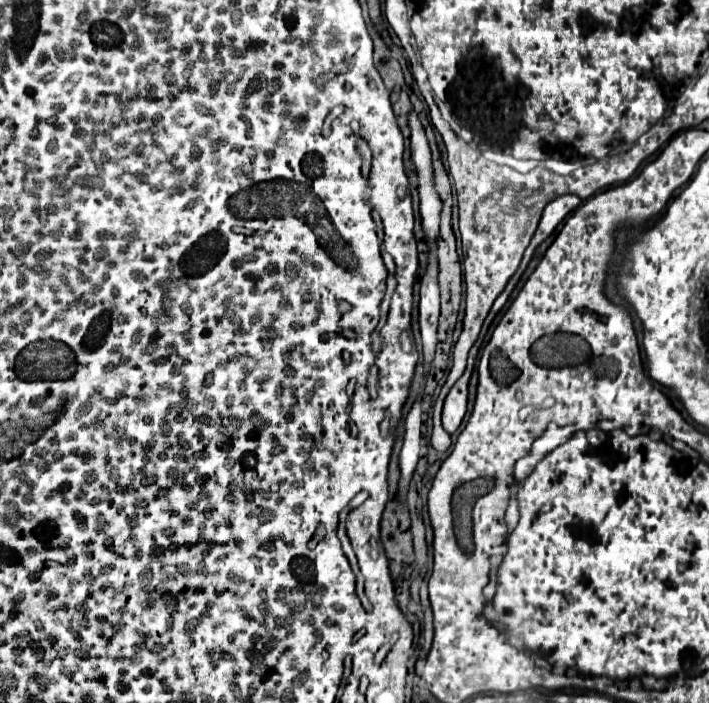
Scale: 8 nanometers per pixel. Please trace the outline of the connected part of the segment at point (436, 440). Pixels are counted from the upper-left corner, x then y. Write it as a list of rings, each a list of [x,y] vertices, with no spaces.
[[[439,418],[433,422],[431,446],[433,446],[435,450],[439,450],[439,452],[445,452],[445,450],[451,446],[451,436],[443,432],[443,428],[441,428],[441,420],[439,420]]]

